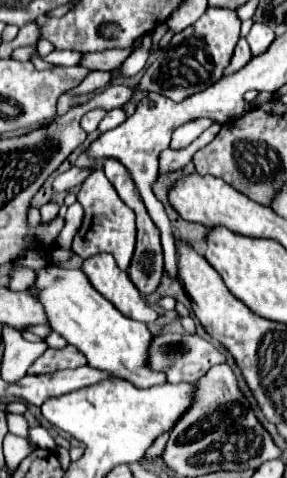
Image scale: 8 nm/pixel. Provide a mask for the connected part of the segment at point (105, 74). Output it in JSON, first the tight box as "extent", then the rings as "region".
{"extent":[70,70,112,94],"region":[[[94,70],[90,72],[86,78],[84,78],[84,82],[82,82],[78,88],[70,90],[70,94],[84,94],[84,92],[94,92],[94,90],[98,90],[98,88],[106,86],[110,80],[112,80],[112,74],[110,71]]]}

